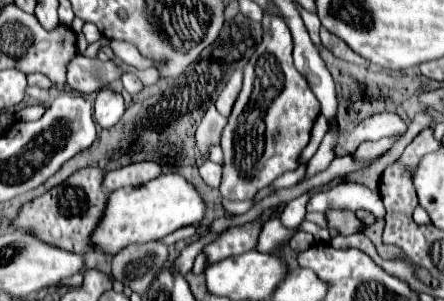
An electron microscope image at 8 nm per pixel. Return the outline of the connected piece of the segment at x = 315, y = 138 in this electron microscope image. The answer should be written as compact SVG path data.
M320 114L316 118L312 127L310 141L301 153L299 159L300 165L304 165L304 163L308 163L308 161L310 161L310 157L312 157L312 155L314 155L314 153L318 150L318 147L327 133L328 128L328 120Z

